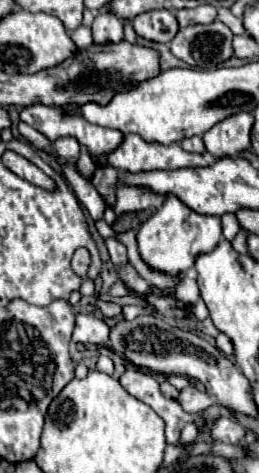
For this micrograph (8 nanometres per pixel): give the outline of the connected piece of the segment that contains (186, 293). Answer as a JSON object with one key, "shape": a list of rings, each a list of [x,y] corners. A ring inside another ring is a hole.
{"shape":[[[183,277],[183,281],[179,283],[179,293],[175,293],[175,297],[181,299],[183,303],[197,303],[199,299],[197,281],[193,277]]]}

